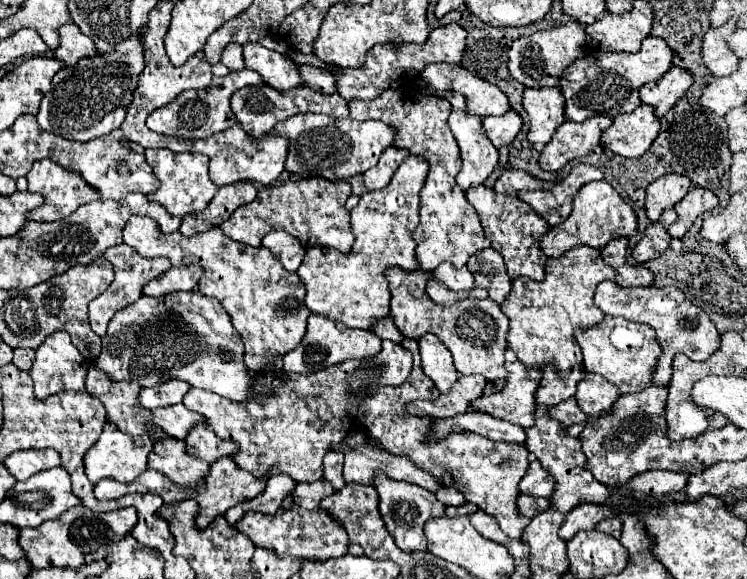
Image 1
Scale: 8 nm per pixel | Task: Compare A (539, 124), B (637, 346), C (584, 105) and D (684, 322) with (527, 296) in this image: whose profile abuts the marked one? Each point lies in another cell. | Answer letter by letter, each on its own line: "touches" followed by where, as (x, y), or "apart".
A: apart
B: touches (580, 343)
C: apart
D: touches (594, 292)

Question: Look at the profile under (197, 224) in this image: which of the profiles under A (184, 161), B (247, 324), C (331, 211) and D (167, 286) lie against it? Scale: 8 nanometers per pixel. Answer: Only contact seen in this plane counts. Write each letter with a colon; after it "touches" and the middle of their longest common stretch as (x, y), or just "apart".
A: touches (204, 208)
B: touches (197, 232)
C: touches (239, 206)
D: apart

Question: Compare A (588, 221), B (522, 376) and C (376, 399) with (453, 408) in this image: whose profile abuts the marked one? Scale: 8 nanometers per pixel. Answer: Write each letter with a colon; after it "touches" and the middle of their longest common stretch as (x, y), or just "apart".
A: apart
B: touches (473, 401)
C: touches (419, 415)

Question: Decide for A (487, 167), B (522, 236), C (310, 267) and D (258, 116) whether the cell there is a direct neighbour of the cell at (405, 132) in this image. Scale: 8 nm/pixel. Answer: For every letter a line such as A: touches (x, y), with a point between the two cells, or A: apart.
A: touches (455, 140)
B: touches (479, 219)
C: touches (419, 205)
D: touches (348, 108)

